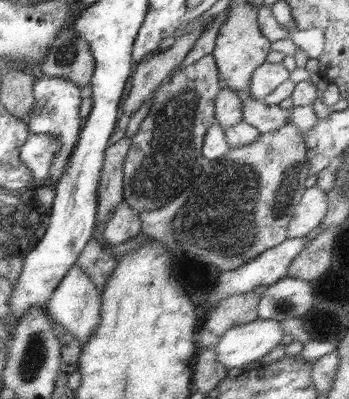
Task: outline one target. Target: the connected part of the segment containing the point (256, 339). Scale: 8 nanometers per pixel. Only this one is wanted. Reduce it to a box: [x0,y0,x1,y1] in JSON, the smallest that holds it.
[214,318,283,369]

